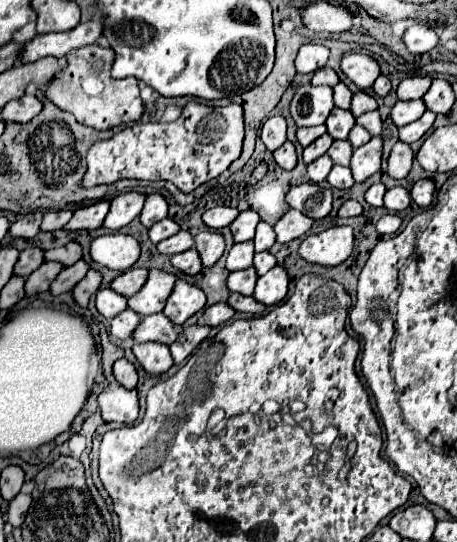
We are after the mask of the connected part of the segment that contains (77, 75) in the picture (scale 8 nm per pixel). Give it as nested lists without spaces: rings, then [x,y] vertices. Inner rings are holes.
[[[89,44],[89,46],[77,48],[75,52],[69,52],[65,58],[67,58],[67,66],[63,68],[61,76],[57,76],[57,78],[55,78],[55,80],[53,80],[53,82],[47,86],[45,94],[47,94],[47,98],[51,98],[51,102],[53,102],[53,104],[57,104],[59,108],[63,108],[63,110],[71,112],[71,114],[77,118],[77,122],[81,122],[81,124],[85,124],[85,126],[91,126],[91,128],[95,128],[95,130],[109,130],[109,128],[113,128],[113,126],[119,126],[119,124],[129,124],[129,122],[135,122],[135,120],[139,120],[139,118],[143,116],[143,112],[145,112],[145,106],[143,106],[143,100],[141,100],[141,96],[139,96],[139,86],[137,86],[139,82],[137,82],[135,78],[123,78],[123,80],[115,80],[115,78],[111,78],[111,66],[113,66],[113,62],[115,62],[115,52],[113,52],[111,48],[103,48],[103,46],[97,46],[97,44]],[[95,58],[103,58],[103,60],[105,60],[105,66],[103,66],[103,70],[101,70],[99,74],[95,74],[95,70],[91,68],[91,64],[93,64],[93,60],[95,60]],[[93,74],[95,74],[95,76],[97,76],[97,78],[99,78],[99,80],[105,84],[103,92],[101,92],[101,94],[97,94],[97,96],[89,96],[89,94],[85,94],[85,90],[83,90],[83,80],[85,80],[85,78],[89,78],[89,76],[93,76]]]

